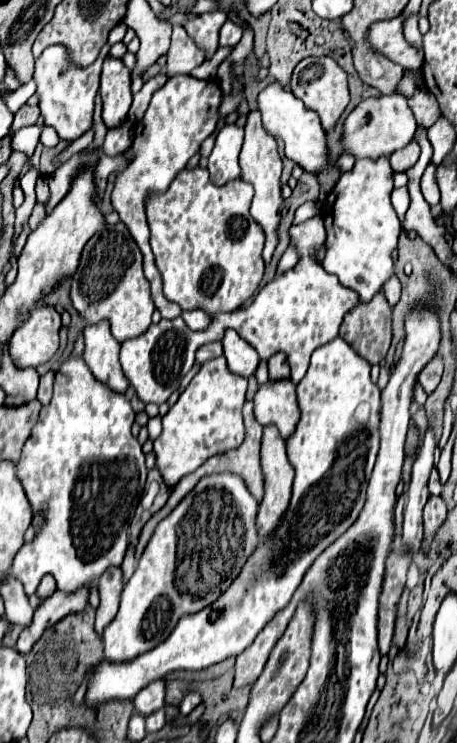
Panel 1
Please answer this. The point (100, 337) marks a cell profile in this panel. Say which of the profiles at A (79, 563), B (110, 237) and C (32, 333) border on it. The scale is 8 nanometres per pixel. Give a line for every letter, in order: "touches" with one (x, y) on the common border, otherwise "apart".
A: touches (98, 379)
B: touches (110, 328)
C: apart

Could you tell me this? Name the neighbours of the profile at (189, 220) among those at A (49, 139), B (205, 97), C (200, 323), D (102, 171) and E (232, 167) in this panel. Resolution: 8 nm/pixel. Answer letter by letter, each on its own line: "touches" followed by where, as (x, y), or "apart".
A: apart
B: touches (150, 243)
C: touches (199, 309)
D: apart
E: touches (217, 184)

